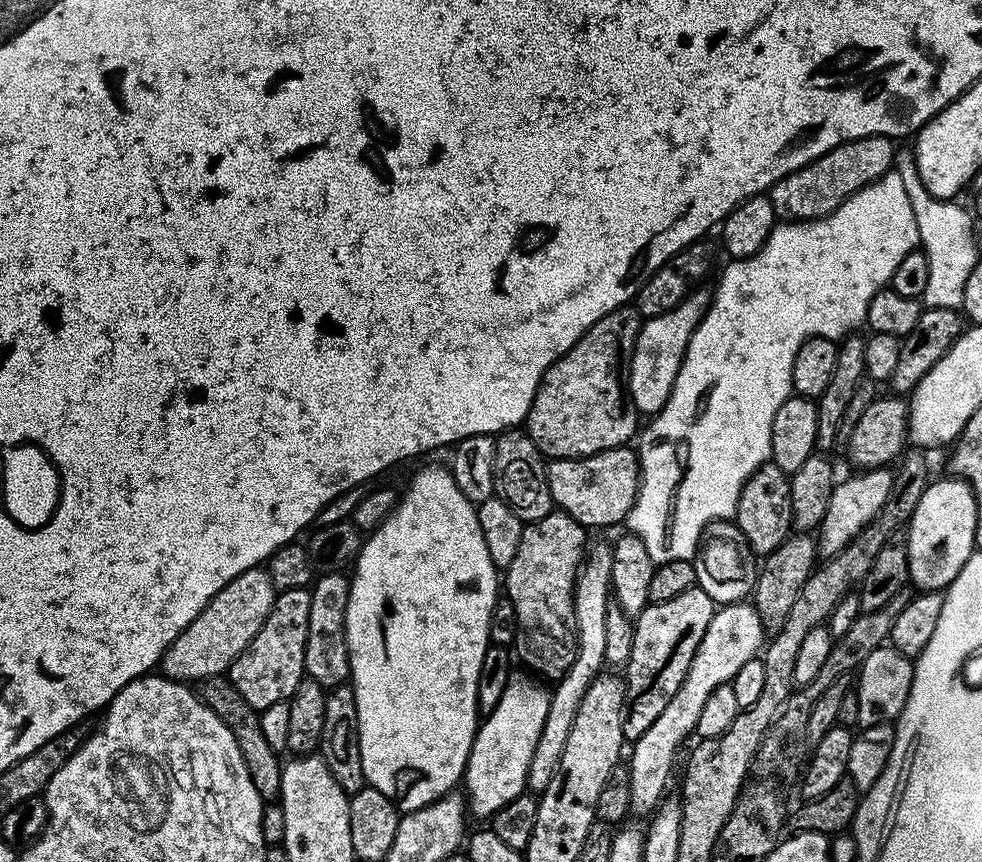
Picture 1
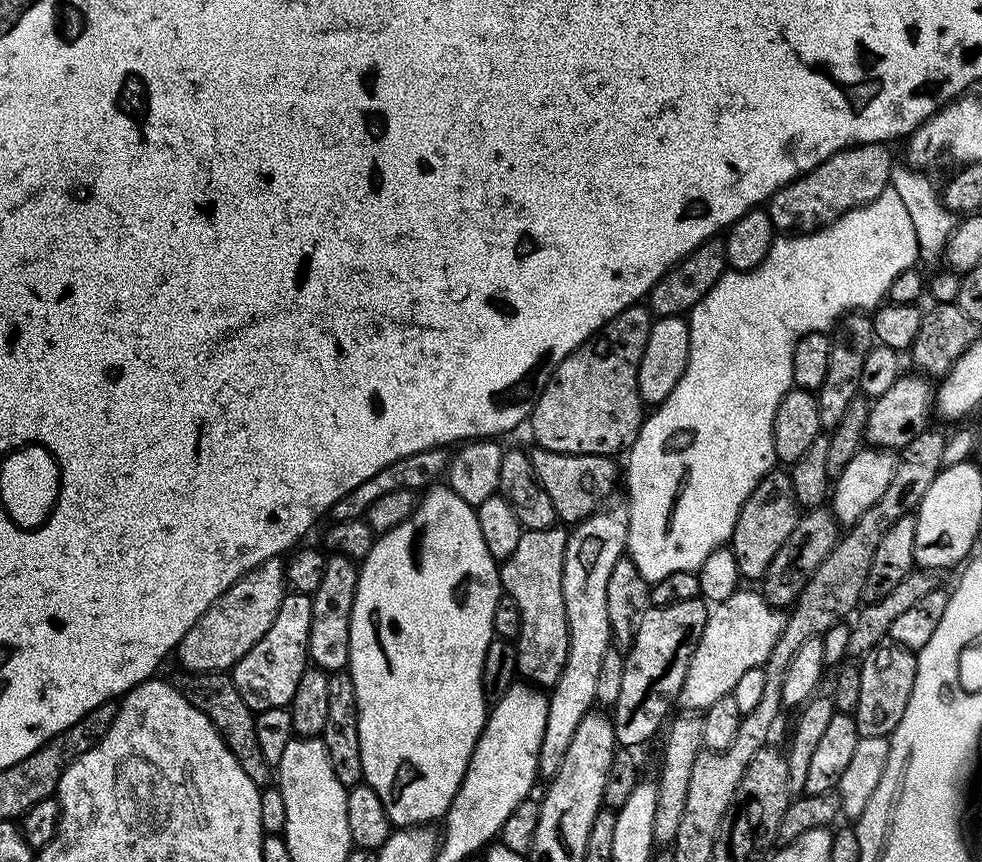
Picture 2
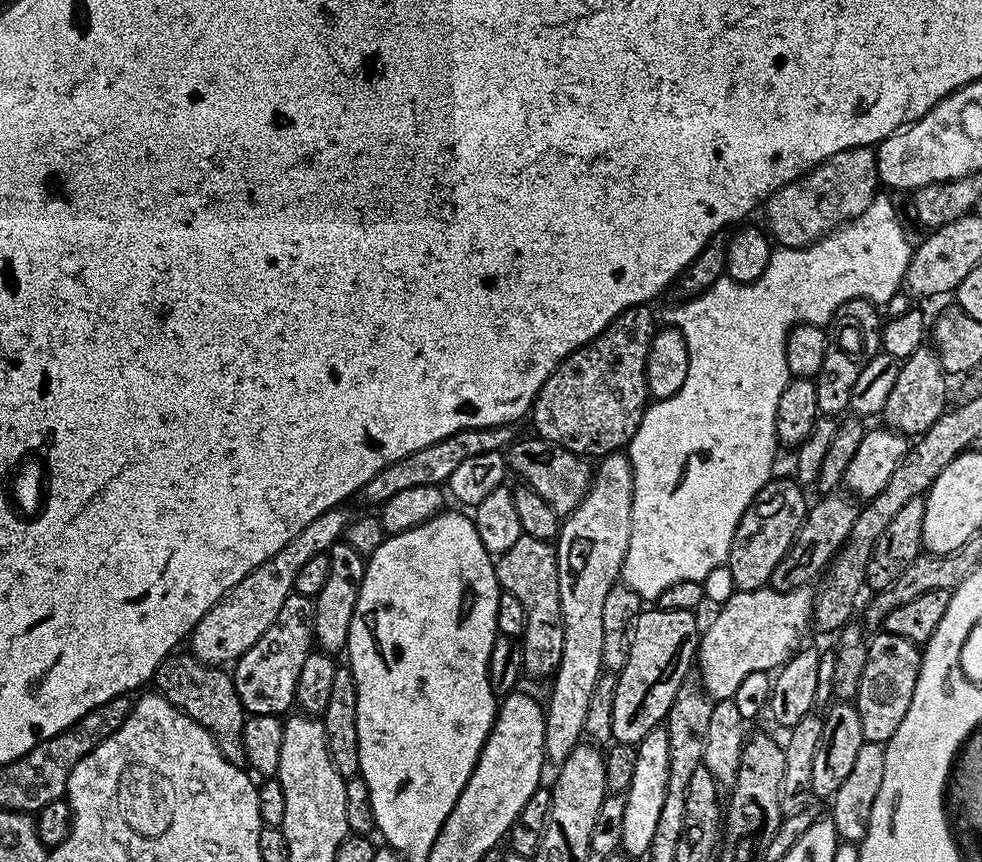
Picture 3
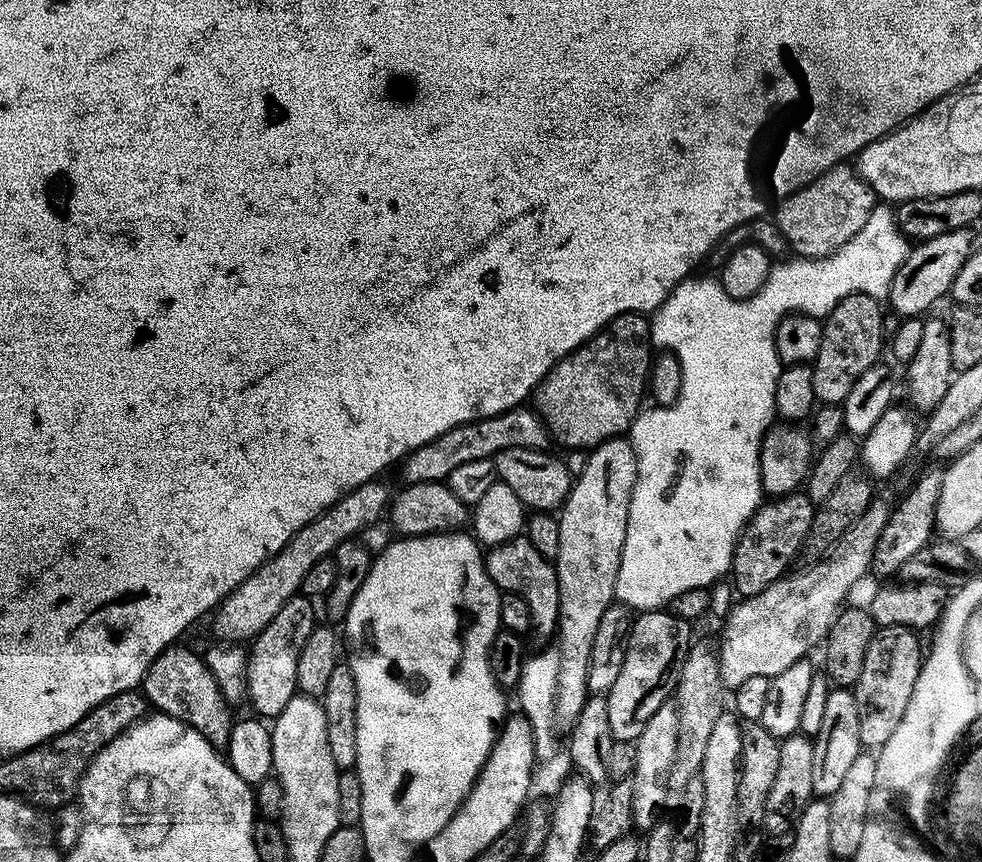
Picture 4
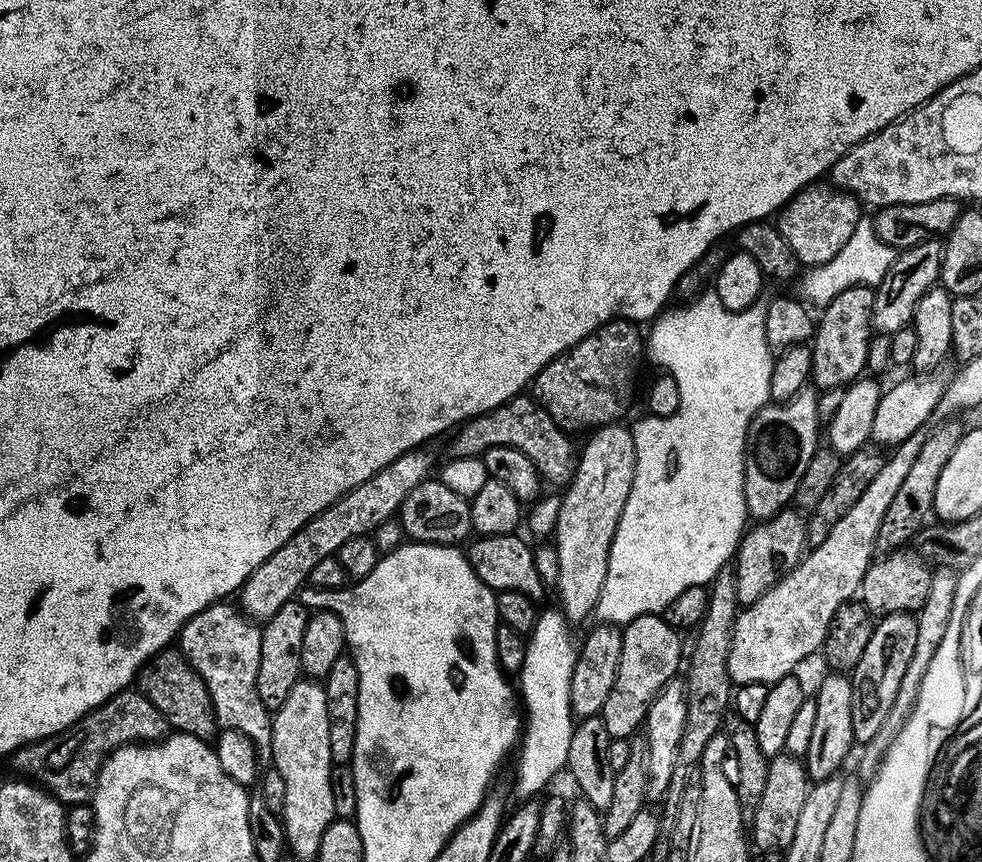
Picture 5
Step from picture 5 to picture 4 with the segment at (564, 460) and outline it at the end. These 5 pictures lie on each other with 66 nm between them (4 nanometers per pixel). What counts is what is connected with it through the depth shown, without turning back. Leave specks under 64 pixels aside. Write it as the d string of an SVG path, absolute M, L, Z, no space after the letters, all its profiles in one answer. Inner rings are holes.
M528 406L511 408L502 414L494 414L490 418L471 420L462 426L454 426L446 430L446 434L438 434L430 442L418 446L408 453L399 465L400 476L405 485L422 482L444 482L458 466L466 462L482 462L492 460L500 451L508 447L530 447L547 449L550 444L548 427L540 418L540 413ZM529 408L529 409L528 409Z

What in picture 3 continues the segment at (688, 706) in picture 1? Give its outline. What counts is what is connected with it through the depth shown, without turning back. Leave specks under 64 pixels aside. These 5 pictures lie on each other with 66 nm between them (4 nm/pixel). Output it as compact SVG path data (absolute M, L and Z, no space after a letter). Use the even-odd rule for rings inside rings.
M765 586L749 592L733 591L727 602L719 605L712 625L703 629L698 649L699 677L702 688L713 701L735 697L738 686L755 672L771 673L801 647L800 635L810 628L814 592L811 587L789 592Z

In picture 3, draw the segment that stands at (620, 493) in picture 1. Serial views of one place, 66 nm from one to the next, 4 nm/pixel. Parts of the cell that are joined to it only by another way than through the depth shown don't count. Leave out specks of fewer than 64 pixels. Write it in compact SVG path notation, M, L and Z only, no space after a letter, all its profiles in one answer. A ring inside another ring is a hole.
M537 436L510 444L505 453L505 460L511 473L518 474L523 479L521 481L535 490L561 518L569 516L581 504L592 483L593 469L587 459Z

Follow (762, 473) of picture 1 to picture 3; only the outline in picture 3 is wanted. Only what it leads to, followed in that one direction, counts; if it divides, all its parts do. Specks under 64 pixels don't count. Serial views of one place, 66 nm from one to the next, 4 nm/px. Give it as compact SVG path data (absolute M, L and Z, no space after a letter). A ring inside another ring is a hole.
M773 478L756 492L748 509L734 530L728 551L727 568L732 575L732 587L737 592L749 592L765 587L783 555L790 550L810 504L804 501L805 489L792 478Z

